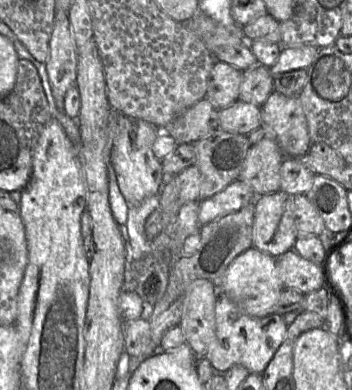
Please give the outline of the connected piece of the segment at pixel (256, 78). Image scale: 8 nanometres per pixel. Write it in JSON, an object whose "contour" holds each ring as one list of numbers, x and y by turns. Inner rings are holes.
{"contour":[[261,64,241,72,239,100,261,107,274,91,272,74]]}

